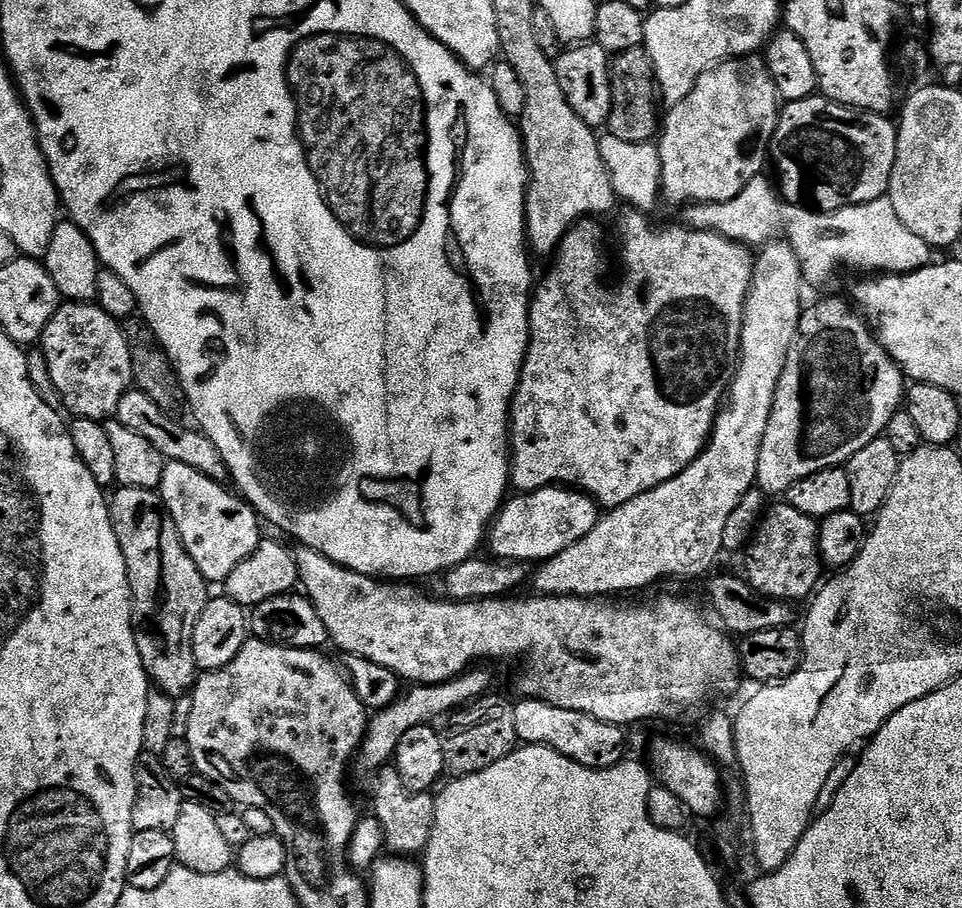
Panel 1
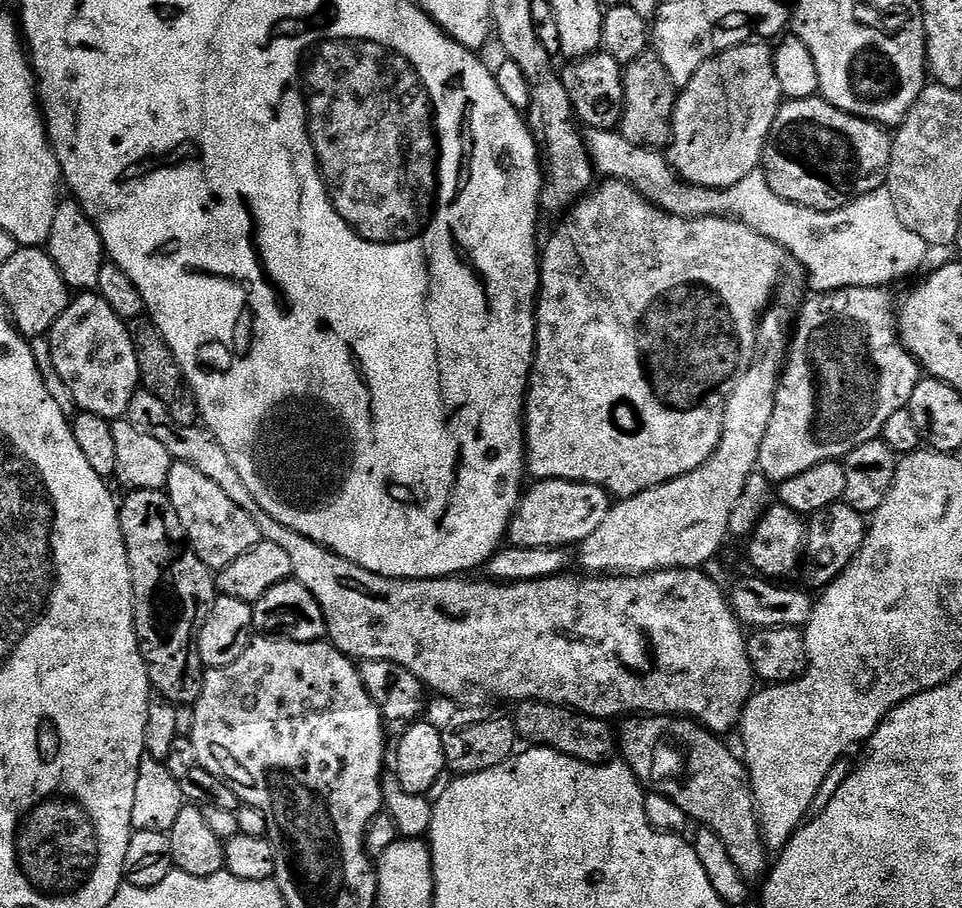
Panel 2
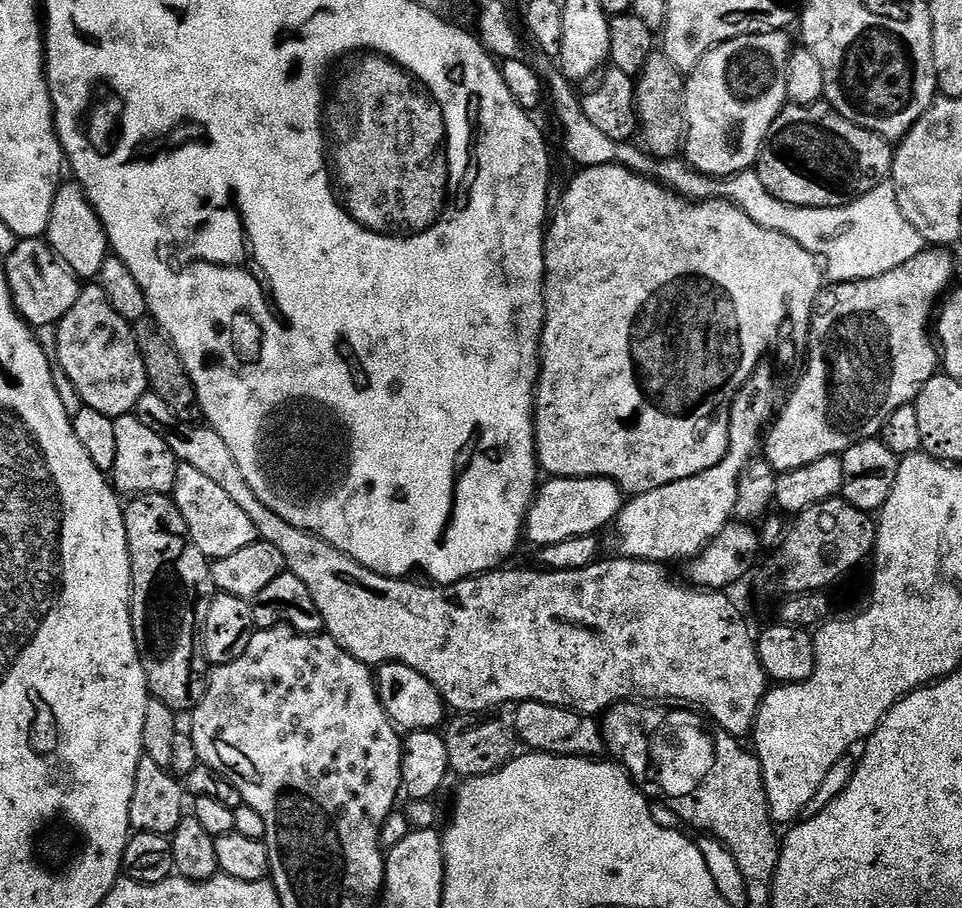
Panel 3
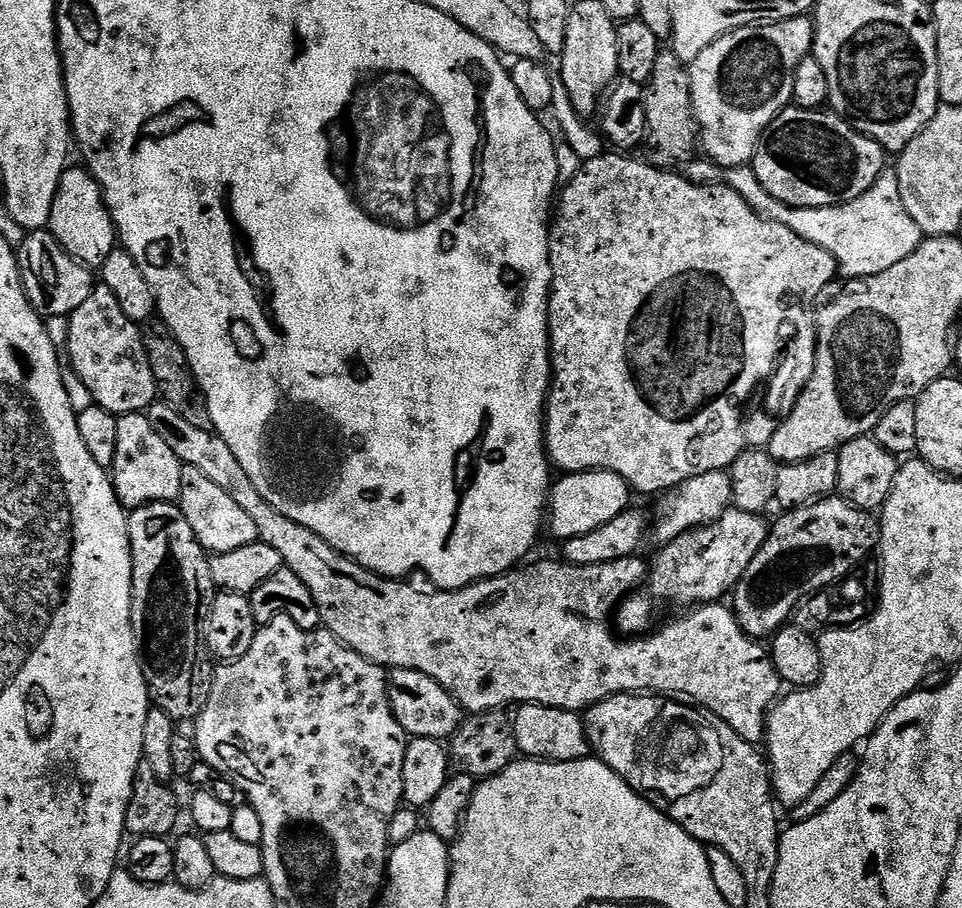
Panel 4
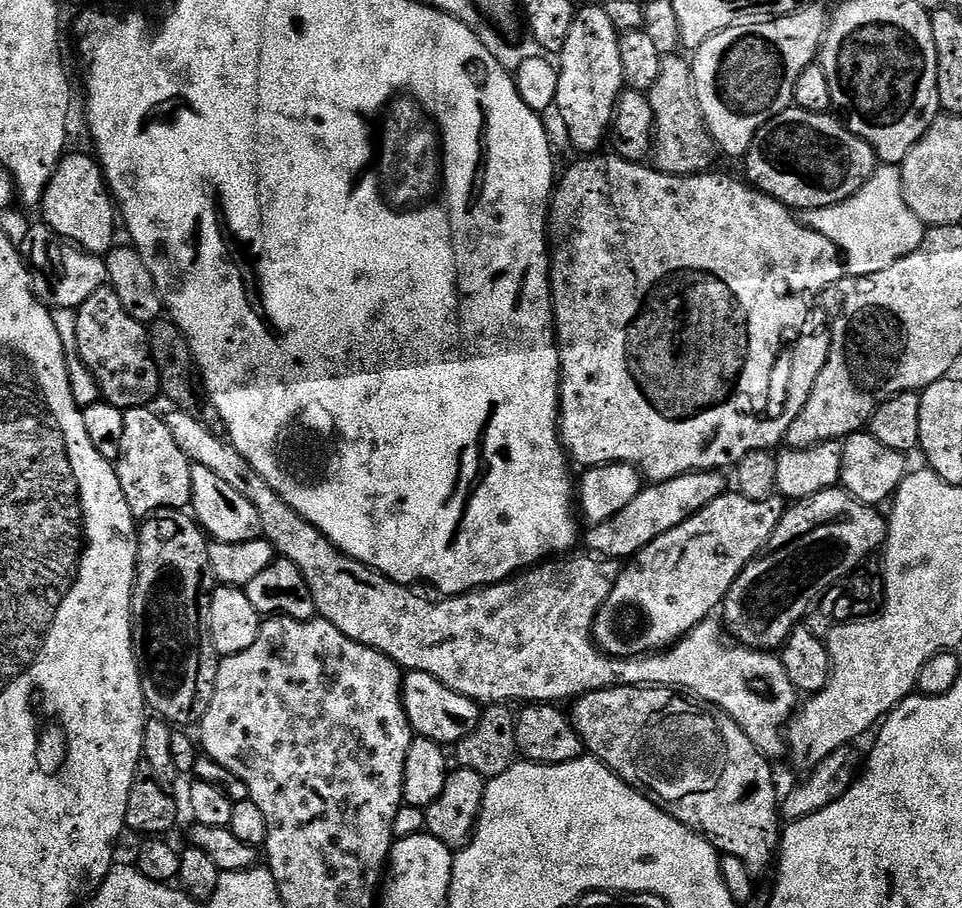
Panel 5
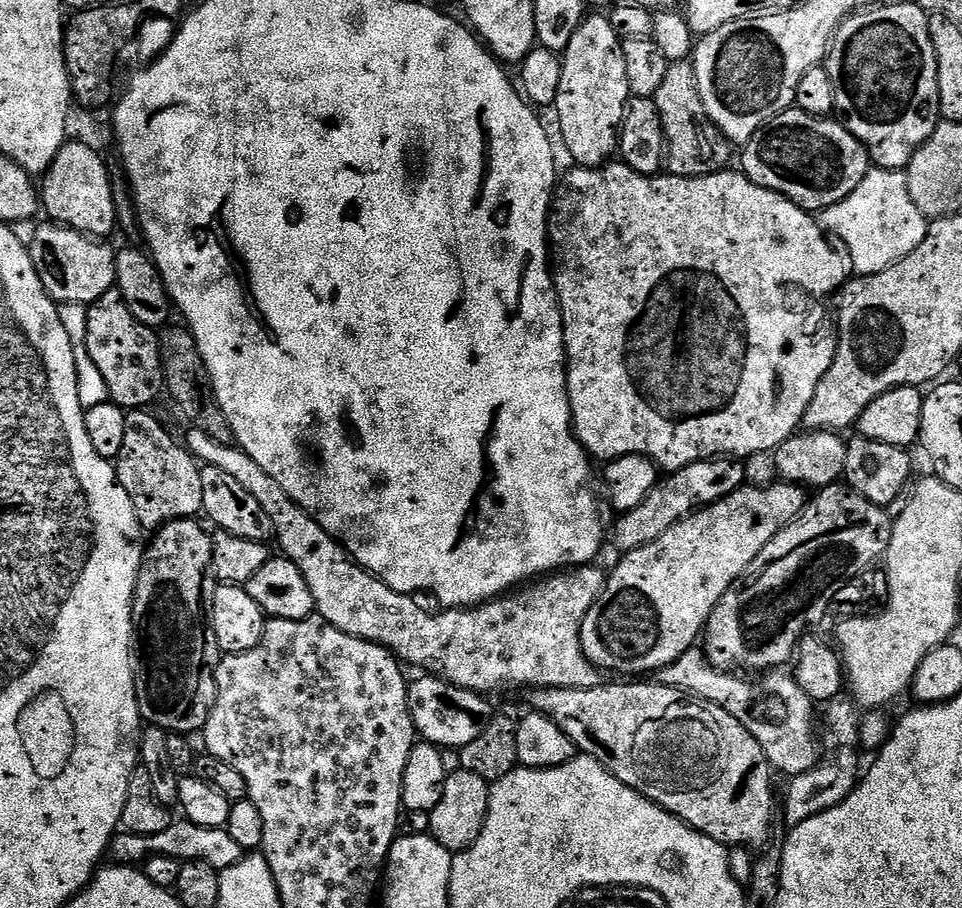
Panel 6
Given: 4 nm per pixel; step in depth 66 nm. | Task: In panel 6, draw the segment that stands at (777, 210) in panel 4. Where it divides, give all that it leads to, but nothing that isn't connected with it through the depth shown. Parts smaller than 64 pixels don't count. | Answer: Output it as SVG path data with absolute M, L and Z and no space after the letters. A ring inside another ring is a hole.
M875 166L869 167L866 178L862 178L862 182L858 182L856 189L846 198L842 198L842 202L819 213L818 220L825 233L831 234L839 243L846 246L852 259L853 273L860 278L878 274L909 256L926 238L930 223L929 217L924 216L922 210L918 210L910 194L907 171Z

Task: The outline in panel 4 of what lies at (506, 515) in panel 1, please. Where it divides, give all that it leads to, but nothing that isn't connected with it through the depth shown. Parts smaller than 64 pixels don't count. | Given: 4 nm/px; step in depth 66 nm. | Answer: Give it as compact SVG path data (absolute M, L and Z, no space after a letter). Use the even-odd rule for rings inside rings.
M573 472L561 475L549 491L549 507L546 512L548 530L561 541L590 534L590 530L598 530L598 526L606 526L606 522L629 511L628 496L628 483L613 472Z

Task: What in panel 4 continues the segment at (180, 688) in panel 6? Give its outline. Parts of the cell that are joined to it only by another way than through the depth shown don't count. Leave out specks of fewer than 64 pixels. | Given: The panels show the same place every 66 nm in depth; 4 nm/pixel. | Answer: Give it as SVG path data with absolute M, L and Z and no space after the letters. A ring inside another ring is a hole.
M176 502L131 509L128 537L132 551L132 629L136 643L140 645L140 663L144 665L148 699L171 720L195 721L210 698L214 675L206 628L202 623L202 617L218 595L216 583L210 578L209 553L205 552L198 538L194 538L194 530L190 530L190 522L186 522Z

